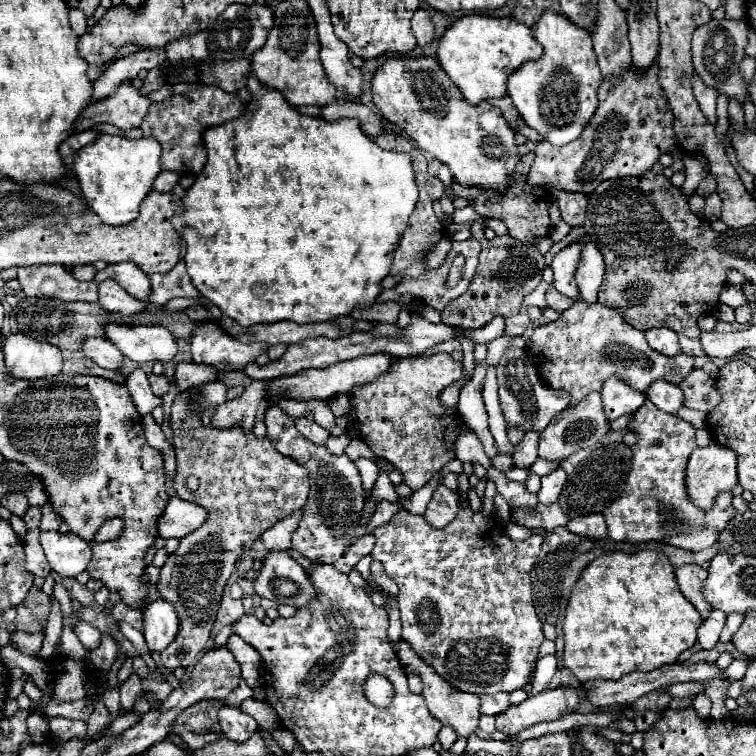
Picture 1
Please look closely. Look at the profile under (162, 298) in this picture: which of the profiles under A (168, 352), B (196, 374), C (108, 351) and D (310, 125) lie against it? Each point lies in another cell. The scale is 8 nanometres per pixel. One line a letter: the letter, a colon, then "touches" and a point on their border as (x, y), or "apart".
A: apart
B: apart
C: apart
D: touches (191, 280)

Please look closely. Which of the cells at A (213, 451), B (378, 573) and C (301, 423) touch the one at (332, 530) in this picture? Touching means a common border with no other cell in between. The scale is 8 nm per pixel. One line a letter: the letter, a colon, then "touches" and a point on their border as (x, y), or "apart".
A: touches (295, 462)
B: apart
C: touches (303, 435)

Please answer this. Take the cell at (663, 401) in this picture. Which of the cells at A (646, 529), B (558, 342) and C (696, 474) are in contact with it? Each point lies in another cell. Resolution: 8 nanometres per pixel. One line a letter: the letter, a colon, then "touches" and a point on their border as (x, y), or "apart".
A: touches (659, 408)
B: touches (663, 380)
C: apart

